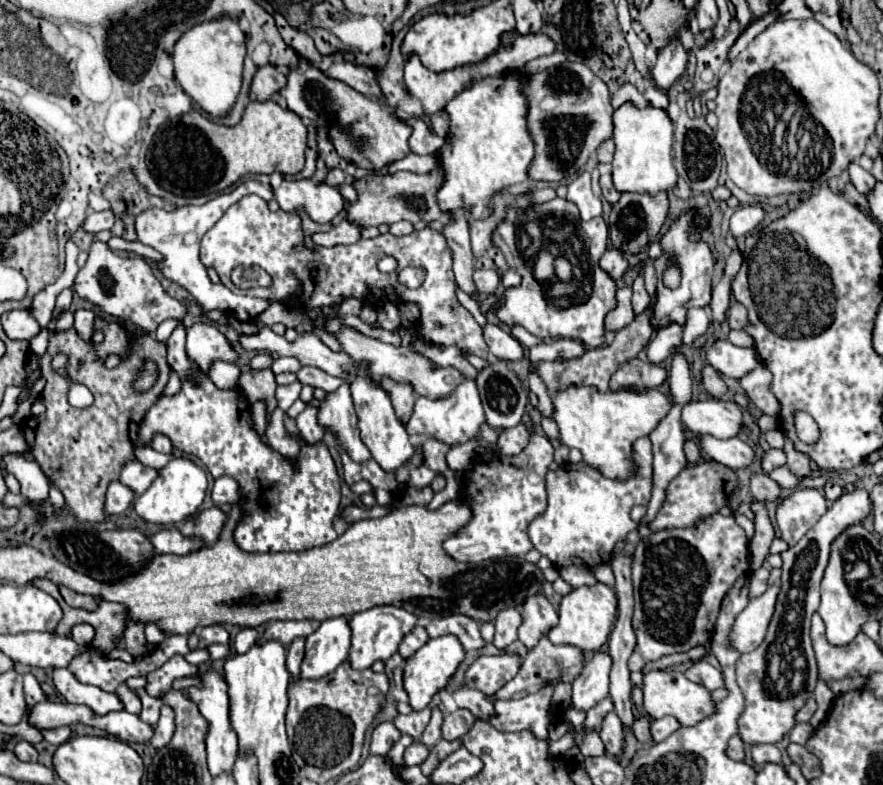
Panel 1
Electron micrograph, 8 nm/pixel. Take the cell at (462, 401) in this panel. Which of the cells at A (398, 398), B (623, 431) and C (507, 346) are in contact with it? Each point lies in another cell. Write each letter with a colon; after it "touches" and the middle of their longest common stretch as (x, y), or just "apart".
A: touches (413, 410)
B: apart
C: apart

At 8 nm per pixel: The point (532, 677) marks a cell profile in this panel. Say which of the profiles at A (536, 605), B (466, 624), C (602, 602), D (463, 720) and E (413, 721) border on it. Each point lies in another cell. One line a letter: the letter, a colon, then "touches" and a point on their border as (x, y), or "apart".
A: touches (538, 641)
B: apart
C: touches (566, 643)
D: apart
E: apart

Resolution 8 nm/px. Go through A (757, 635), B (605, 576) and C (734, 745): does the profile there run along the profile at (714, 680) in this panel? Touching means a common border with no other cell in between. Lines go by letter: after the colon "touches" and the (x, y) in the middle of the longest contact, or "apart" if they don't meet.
A: apart
B: apart
C: apart

